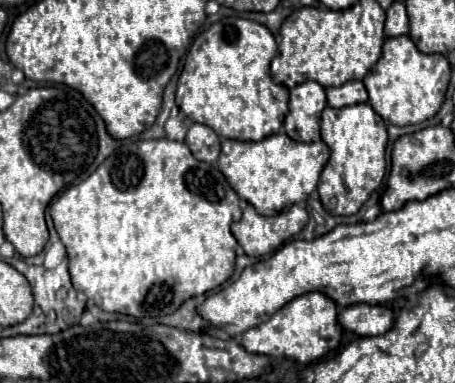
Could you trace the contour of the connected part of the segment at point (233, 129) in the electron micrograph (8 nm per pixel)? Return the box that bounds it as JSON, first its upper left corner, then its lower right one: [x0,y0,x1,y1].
[176,18,288,140]

